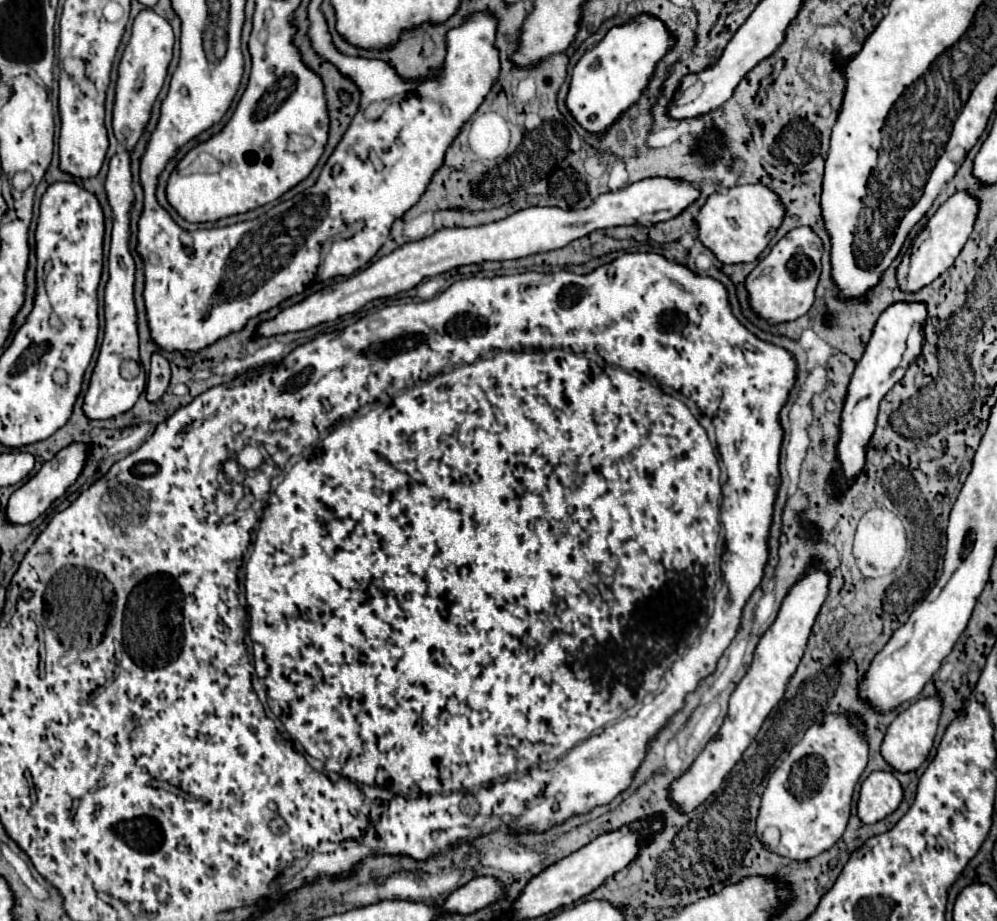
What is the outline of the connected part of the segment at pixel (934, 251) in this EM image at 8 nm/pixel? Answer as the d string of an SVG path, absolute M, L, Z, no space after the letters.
M962 190L962 192L956 192L954 196L950 196L938 208L938 212L926 222L926 226L914 238L910 250L904 254L904 260L896 270L896 278L898 278L898 284L902 290L916 292L922 286L930 284L934 278L938 278L946 268L950 268L954 264L956 256L960 254L962 246L966 244L966 240L974 228L974 222L978 216L978 206L980 206L980 200Z

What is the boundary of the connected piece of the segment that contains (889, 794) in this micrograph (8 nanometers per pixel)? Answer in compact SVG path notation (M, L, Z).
M872 772L860 786L858 818L874 824L892 814L902 800L902 786L892 772Z

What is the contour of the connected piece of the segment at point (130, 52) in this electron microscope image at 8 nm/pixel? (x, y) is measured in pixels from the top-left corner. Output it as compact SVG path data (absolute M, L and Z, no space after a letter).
M140 10L132 22L132 34L118 66L116 96L112 110L112 130L118 142L134 142L136 146L146 122L150 120L152 104L158 92L162 90L168 64L172 60L172 46L174 46L172 26L154 10Z

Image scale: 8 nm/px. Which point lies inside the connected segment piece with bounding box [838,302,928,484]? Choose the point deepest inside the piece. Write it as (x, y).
(881, 367)

